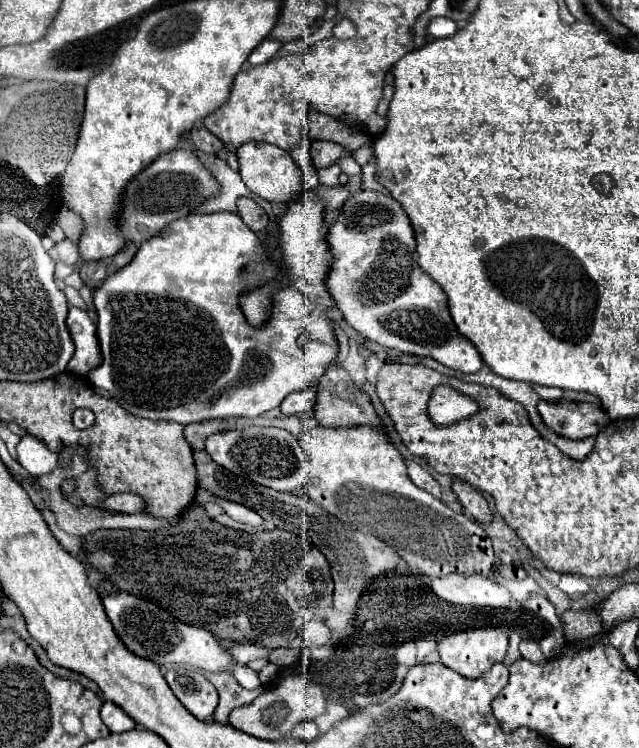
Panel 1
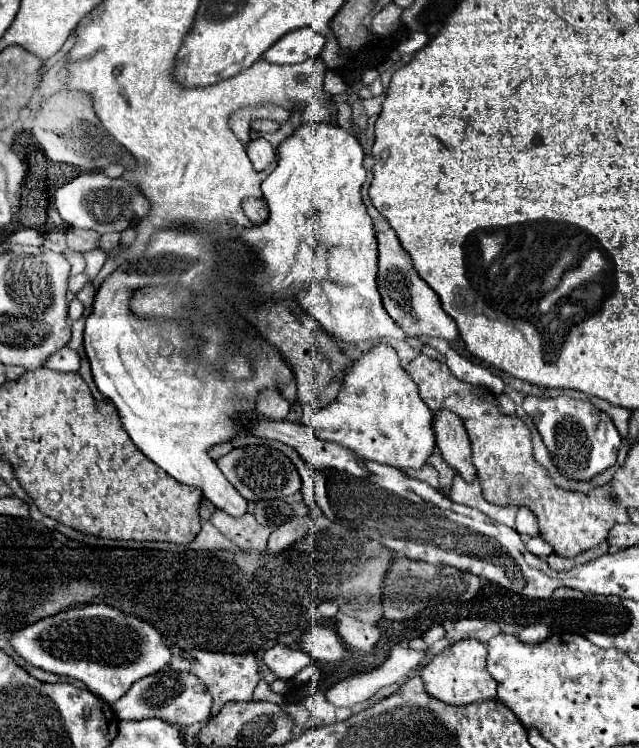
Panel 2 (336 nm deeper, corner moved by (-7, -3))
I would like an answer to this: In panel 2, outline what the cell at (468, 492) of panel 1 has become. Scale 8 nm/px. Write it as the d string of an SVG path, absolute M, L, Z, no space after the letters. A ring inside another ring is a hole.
M451 411L433 413L433 429L437 433L437 447L445 463L455 469L465 481L475 481L477 469L471 461L471 445L463 421Z

